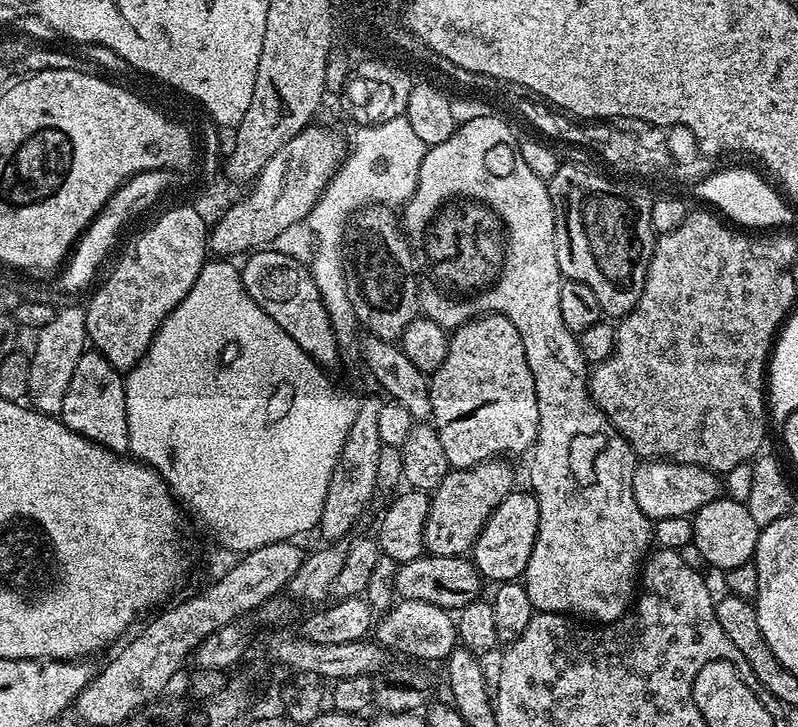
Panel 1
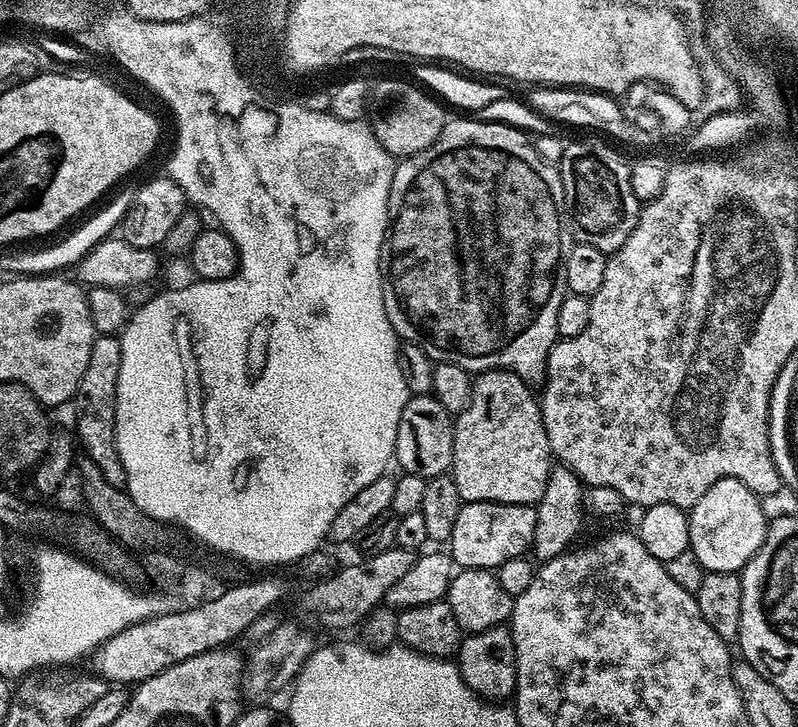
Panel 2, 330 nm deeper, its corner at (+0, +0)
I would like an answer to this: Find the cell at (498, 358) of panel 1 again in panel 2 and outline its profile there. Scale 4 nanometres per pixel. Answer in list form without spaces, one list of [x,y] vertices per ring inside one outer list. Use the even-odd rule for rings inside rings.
[[[481,372],[472,381],[470,402],[455,417],[454,454],[450,475],[454,486],[458,486],[461,501],[498,502],[499,504],[531,504],[540,503],[546,490],[548,473],[554,464],[550,459],[548,435],[540,417],[540,402],[529,385],[513,372]]]

